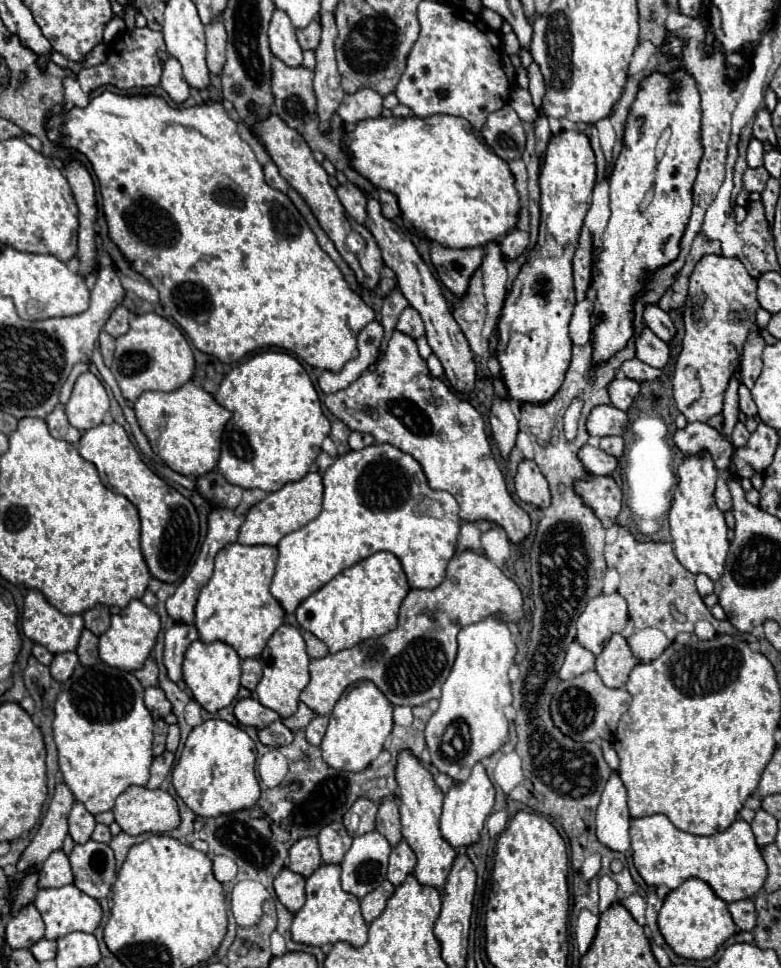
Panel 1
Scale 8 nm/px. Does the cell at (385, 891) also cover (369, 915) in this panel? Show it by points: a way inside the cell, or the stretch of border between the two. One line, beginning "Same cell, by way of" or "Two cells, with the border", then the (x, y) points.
Same cell, by way of (378, 904)

